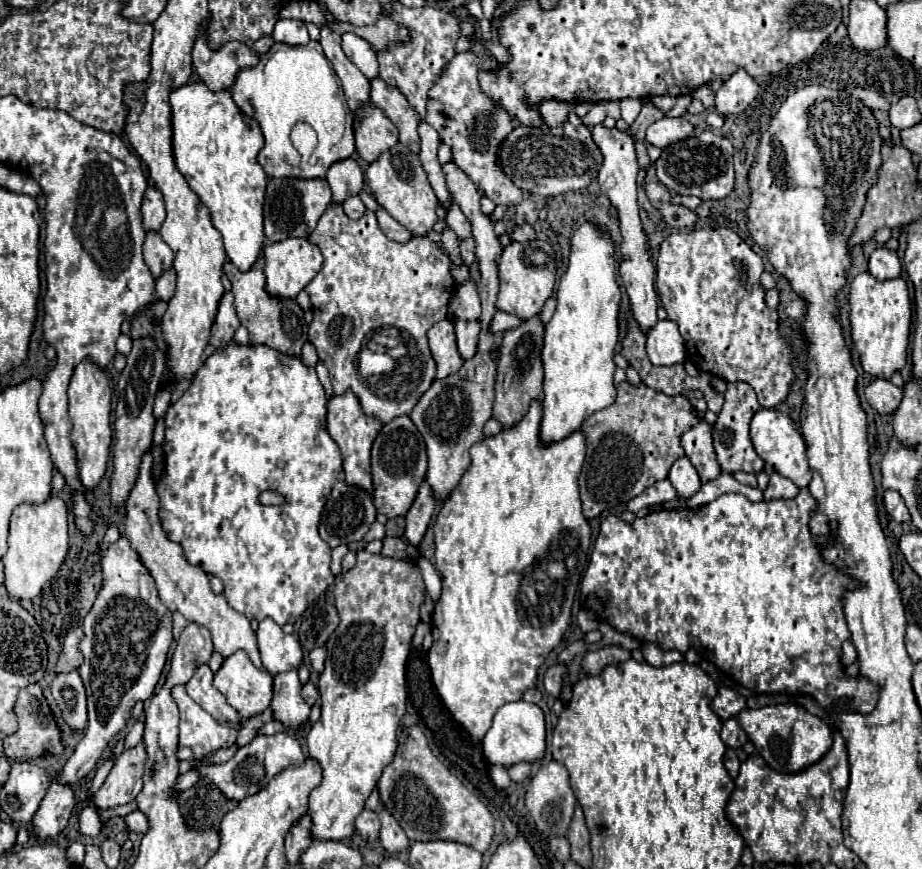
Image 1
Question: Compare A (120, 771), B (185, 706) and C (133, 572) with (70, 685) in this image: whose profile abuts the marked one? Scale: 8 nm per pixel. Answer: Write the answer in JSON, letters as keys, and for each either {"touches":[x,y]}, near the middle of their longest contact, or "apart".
{"A":"apart","B":"apart","C":{"touches":[85,697]}}

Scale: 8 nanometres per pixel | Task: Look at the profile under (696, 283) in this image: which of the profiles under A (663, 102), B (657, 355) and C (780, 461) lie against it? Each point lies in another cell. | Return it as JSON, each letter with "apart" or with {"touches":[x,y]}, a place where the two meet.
{"A":"apart","B":{"touches":[680,334]},"C":{"touches":[769,408]}}

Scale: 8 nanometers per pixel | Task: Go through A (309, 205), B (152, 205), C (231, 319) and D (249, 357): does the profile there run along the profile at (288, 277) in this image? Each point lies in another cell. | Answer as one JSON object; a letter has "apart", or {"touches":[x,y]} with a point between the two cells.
{"A":{"touches":[287,238]},"B":"apart","C":"apart","D":"apart"}

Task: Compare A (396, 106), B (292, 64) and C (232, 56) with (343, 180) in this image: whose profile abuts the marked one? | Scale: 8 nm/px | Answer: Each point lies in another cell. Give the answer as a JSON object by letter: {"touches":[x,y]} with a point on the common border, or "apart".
{"A":"apart","B":{"touches":[336,161]},"C":"apart"}

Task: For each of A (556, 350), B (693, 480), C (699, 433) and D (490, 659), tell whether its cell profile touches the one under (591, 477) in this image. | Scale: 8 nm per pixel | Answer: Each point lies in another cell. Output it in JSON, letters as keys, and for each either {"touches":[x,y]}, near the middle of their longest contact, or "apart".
{"A":{"touches":[601,409]},"B":{"touches":[673,464]},"C":{"touches":[683,434]},"D":{"touches":[578,477]}}

